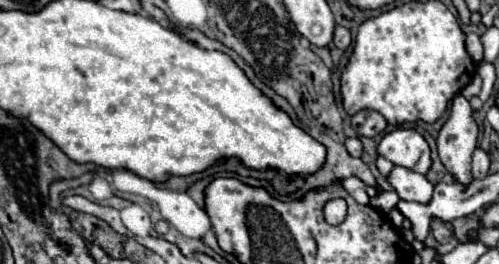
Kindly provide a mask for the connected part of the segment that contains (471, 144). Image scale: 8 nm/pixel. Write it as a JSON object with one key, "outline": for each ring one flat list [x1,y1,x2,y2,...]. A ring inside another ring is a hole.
{"outline":[[460,94,452,100,448,122,438,134,438,156,444,168,456,178,456,182,468,186,472,182,470,158,476,148,478,126,472,118,470,102]]}

